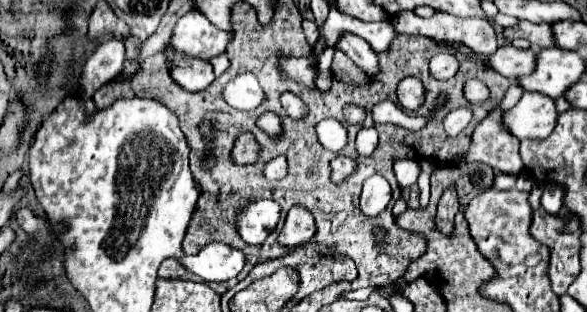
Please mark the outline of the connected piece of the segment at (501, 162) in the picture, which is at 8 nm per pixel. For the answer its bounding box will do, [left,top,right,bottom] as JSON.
[465,107,523,175]

